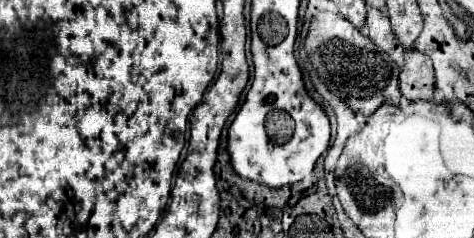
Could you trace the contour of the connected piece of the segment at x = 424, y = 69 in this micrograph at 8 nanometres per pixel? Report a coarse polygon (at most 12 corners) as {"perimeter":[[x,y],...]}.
{"perimeter":[[411,49],[399,75],[407,101],[431,101],[435,69]]}

